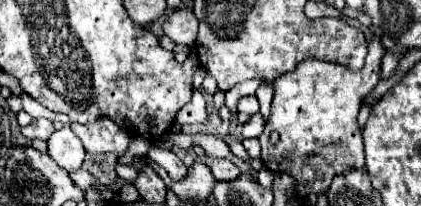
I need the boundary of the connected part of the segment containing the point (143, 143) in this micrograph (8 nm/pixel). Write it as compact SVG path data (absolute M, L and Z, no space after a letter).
M134 135L131 138L128 150L123 156L118 158L118 161L121 164L130 166L135 155L147 155L150 147L150 140L139 135Z

